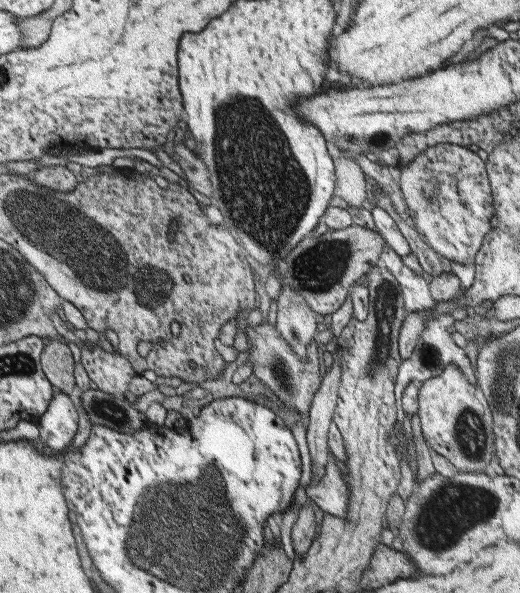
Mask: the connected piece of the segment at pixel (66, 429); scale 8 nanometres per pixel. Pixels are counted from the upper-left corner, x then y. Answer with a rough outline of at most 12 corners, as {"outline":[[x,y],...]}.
{"outline":[[66,393],[52,396],[40,417],[39,439],[26,442],[60,452],[78,430]]}

